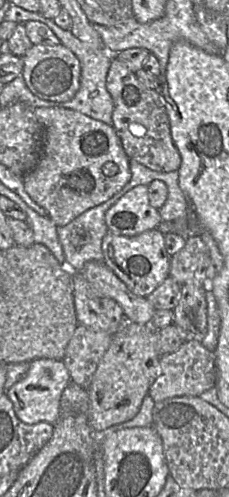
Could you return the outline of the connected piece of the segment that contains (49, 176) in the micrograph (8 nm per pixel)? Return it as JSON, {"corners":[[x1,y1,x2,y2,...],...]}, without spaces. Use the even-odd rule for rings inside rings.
{"corners":[[63,106,38,107,34,115,44,127,44,141,36,166,22,177,22,181,26,193,47,211,57,226,64,226,88,209,109,200,129,182,130,159,111,124]]}

